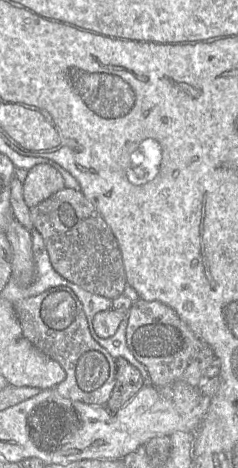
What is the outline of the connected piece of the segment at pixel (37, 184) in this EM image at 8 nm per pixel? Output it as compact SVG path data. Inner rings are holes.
M42 163L32 167L22 184L26 205L31 209L65 188L62 175L51 165Z

